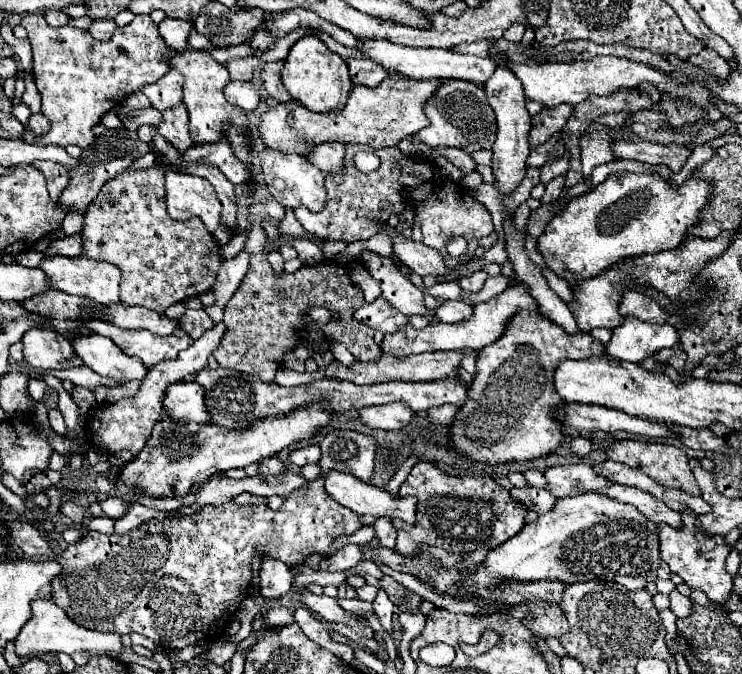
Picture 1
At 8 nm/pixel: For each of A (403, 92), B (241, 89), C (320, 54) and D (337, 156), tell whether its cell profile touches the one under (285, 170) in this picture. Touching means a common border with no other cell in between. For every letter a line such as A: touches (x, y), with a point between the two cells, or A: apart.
A: touches (285, 151)
B: apart
C: apart
D: touches (314, 165)

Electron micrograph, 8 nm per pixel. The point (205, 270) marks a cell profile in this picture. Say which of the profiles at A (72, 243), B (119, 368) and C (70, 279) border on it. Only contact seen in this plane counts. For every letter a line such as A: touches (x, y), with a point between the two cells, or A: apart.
A: touches (82, 242)
B: apart
C: touches (110, 263)

